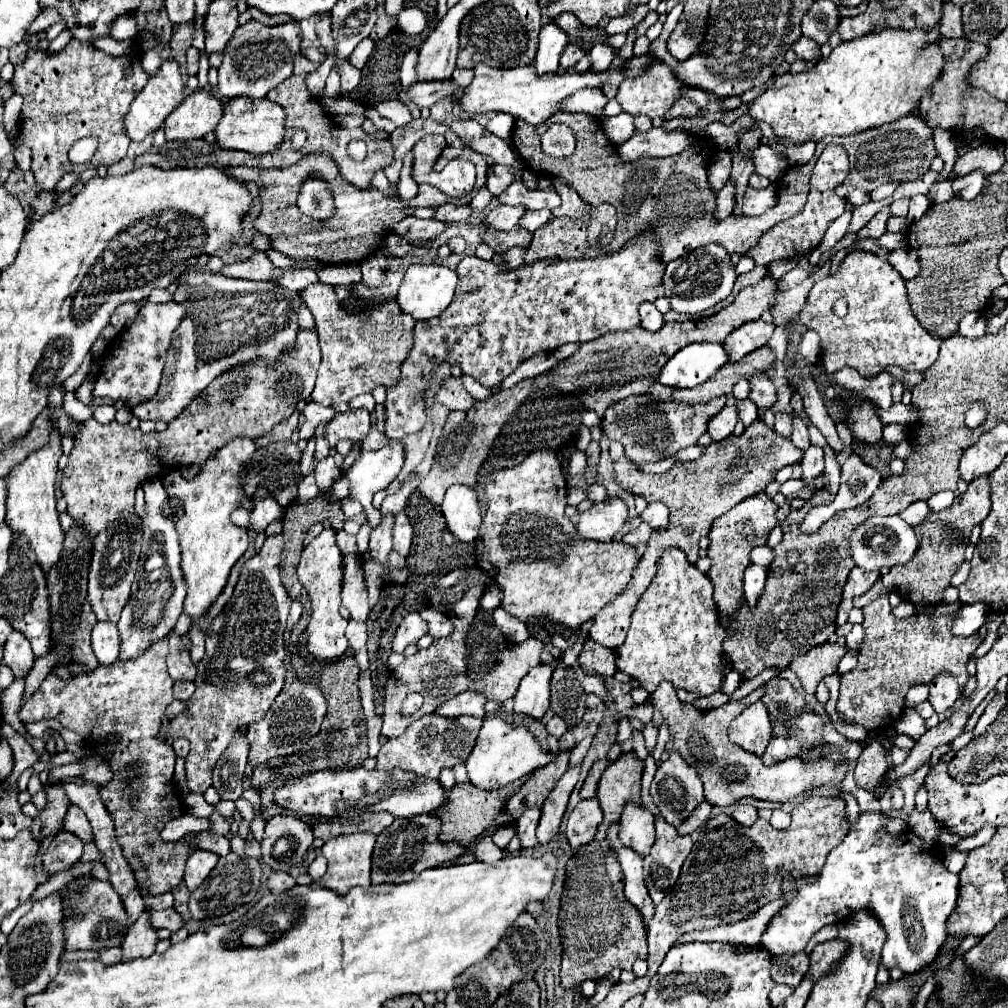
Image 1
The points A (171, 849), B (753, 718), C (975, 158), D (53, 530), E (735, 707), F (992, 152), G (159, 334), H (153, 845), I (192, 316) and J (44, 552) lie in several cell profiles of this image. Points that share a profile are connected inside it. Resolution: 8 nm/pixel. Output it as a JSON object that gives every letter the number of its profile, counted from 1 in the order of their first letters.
{"A":1,"B":2,"C":3,"D":4,"E":5,"F":3,"G":6,"H":1,"I":7,"J":4}

